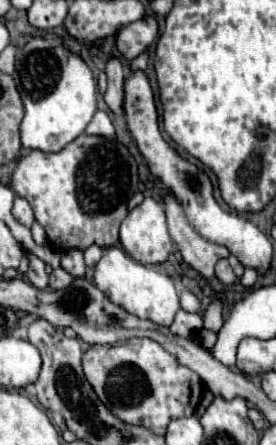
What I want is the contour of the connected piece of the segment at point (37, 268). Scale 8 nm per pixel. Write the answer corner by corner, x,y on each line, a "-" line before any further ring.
29,253
29,271
27,271
27,277
29,277
29,281
37,287
37,289
47,289
49,287
49,283
47,283
47,271
45,271
45,263
39,259
39,257
35,257
35,255
31,255

